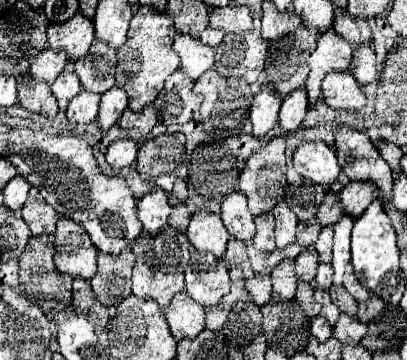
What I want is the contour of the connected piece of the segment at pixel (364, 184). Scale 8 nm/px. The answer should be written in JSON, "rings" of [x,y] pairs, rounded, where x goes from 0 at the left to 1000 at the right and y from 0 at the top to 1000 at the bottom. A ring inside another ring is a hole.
{"rings":[[[860,503],[835,531],[835,564],[845,575],[845,592],[860,592],[870,603],[889,597],[899,575],[929,547],[929,519],[919,519],[914,503]]]}

